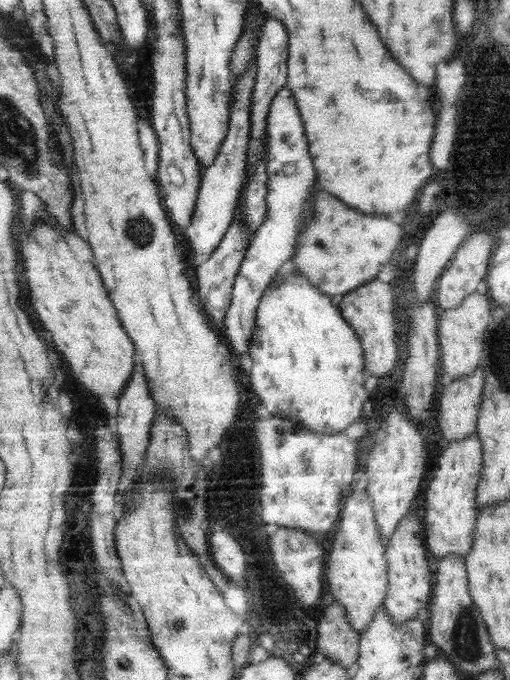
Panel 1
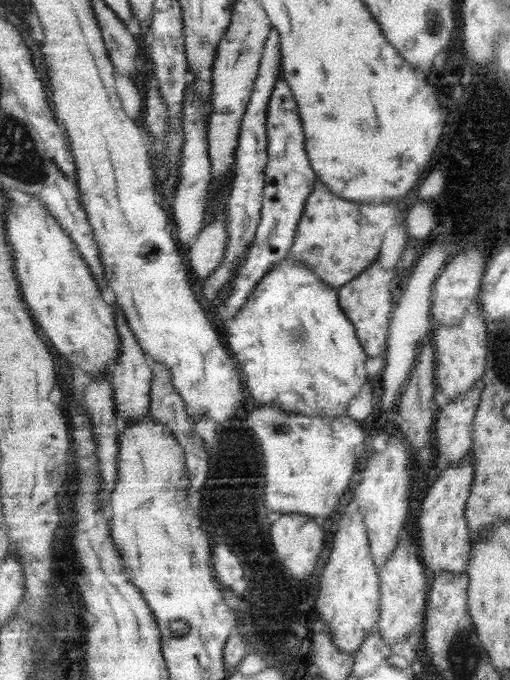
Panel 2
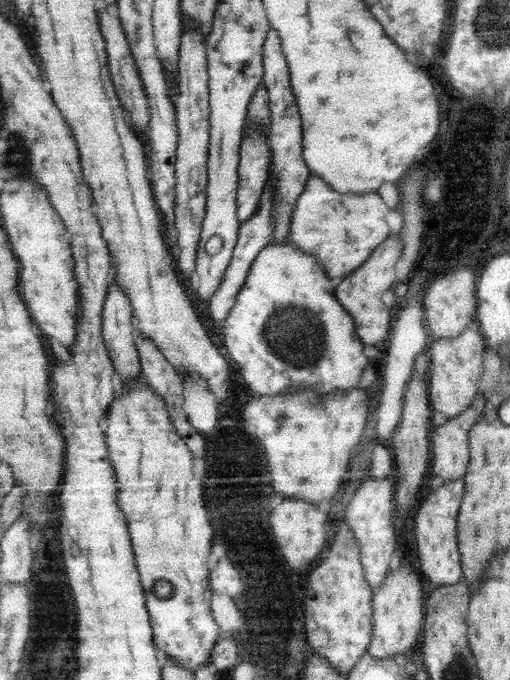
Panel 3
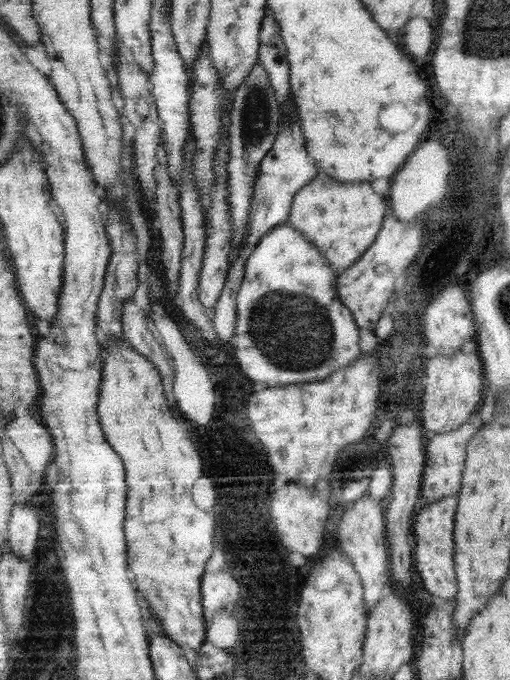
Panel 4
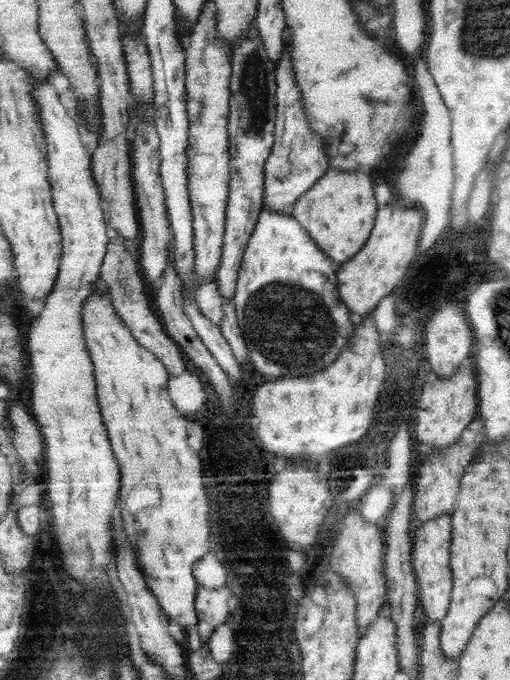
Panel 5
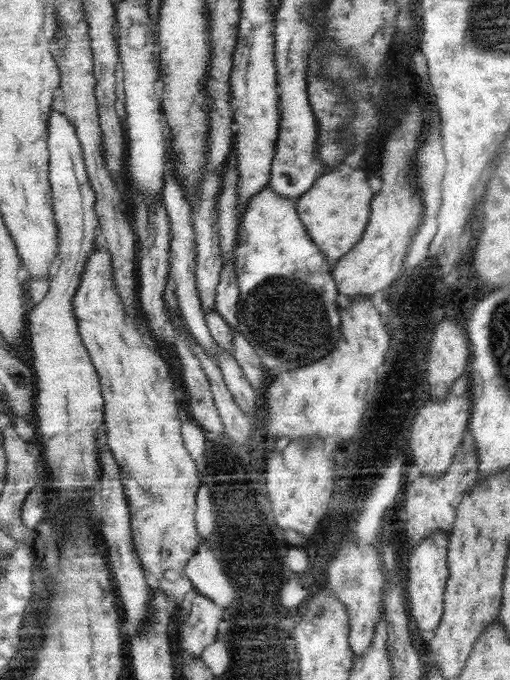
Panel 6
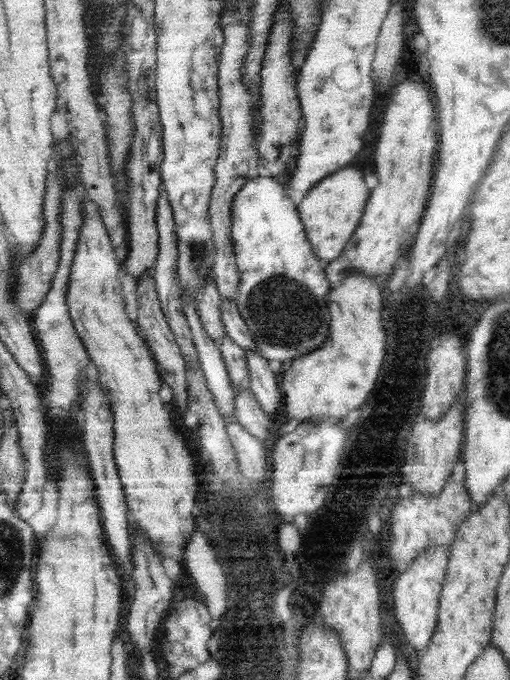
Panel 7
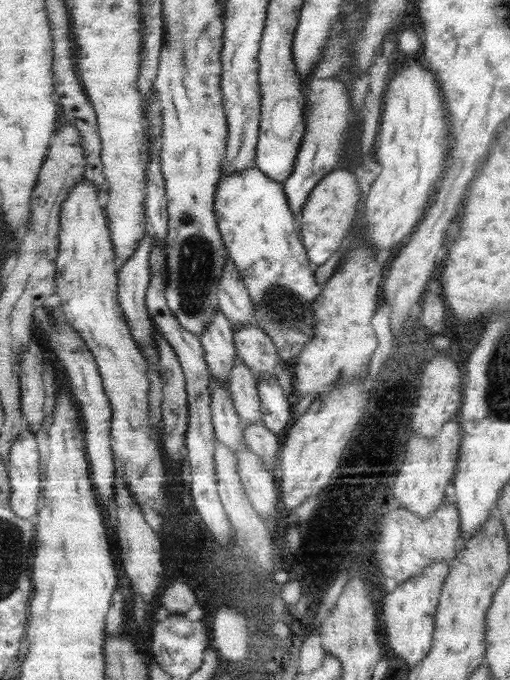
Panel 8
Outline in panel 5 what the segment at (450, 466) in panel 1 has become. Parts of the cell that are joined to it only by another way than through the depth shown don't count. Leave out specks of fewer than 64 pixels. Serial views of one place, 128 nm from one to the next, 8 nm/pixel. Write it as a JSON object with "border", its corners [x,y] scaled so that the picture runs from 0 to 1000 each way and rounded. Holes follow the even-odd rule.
{"border":[[[863,756],[853,765],[839,765],[812,778],[810,828],[820,849],[824,885],[839,913],[869,913],[886,887],[890,841],[884,835],[884,806],[890,775],[884,756]]]}

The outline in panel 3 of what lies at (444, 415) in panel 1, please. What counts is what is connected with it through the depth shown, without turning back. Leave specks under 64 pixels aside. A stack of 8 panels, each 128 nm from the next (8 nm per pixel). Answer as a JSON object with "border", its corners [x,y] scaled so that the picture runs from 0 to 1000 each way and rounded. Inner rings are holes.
{"border":[[[937,579],[929,591],[924,593],[924,597],[902,609],[898,615],[880,615],[873,622],[861,625],[847,634],[843,646],[847,650],[849,678],[843,682],[841,699],[845,699],[851,712],[884,710],[884,707],[904,704],[912,706],[920,682],[924,682],[922,635],[945,615],[951,600],[953,585]]]}

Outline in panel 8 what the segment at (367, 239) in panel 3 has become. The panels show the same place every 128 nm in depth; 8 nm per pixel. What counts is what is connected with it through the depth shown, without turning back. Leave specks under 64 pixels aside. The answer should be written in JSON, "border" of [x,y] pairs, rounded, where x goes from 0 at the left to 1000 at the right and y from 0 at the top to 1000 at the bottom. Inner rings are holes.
{"border":[[[661,247],[639,256],[625,271],[610,281],[608,293],[592,309],[592,354],[600,362],[614,391],[637,388],[684,351],[686,338],[694,332],[700,309],[708,300],[708,276],[700,259],[684,247]]]}

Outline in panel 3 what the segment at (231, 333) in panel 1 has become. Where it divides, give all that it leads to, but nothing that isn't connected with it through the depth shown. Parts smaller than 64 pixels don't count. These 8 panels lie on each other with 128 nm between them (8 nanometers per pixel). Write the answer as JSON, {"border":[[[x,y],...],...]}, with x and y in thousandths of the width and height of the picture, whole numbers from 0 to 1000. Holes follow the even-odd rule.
{"border":[[[533,41],[524,51],[516,72],[518,82],[518,121],[529,138],[531,188],[525,207],[533,218],[535,231],[531,260],[541,262],[541,285],[537,285],[539,341],[537,351],[529,357],[553,357],[567,354],[571,322],[584,291],[598,279],[604,262],[614,256],[596,234],[596,191],[592,172],[582,143],[576,137],[576,125],[569,116],[569,97],[555,76],[547,49]]]}

